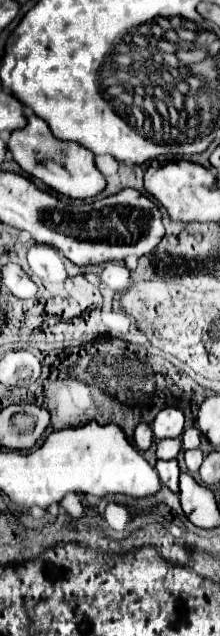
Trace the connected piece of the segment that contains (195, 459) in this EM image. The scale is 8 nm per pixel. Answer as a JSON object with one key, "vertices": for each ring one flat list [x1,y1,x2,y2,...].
{"vertices":[[200,449,186,451,186,467,188,467,188,471,190,471,192,475,198,473,198,469,200,469,200,465,202,465,202,459,204,459,204,455,202,455]]}

